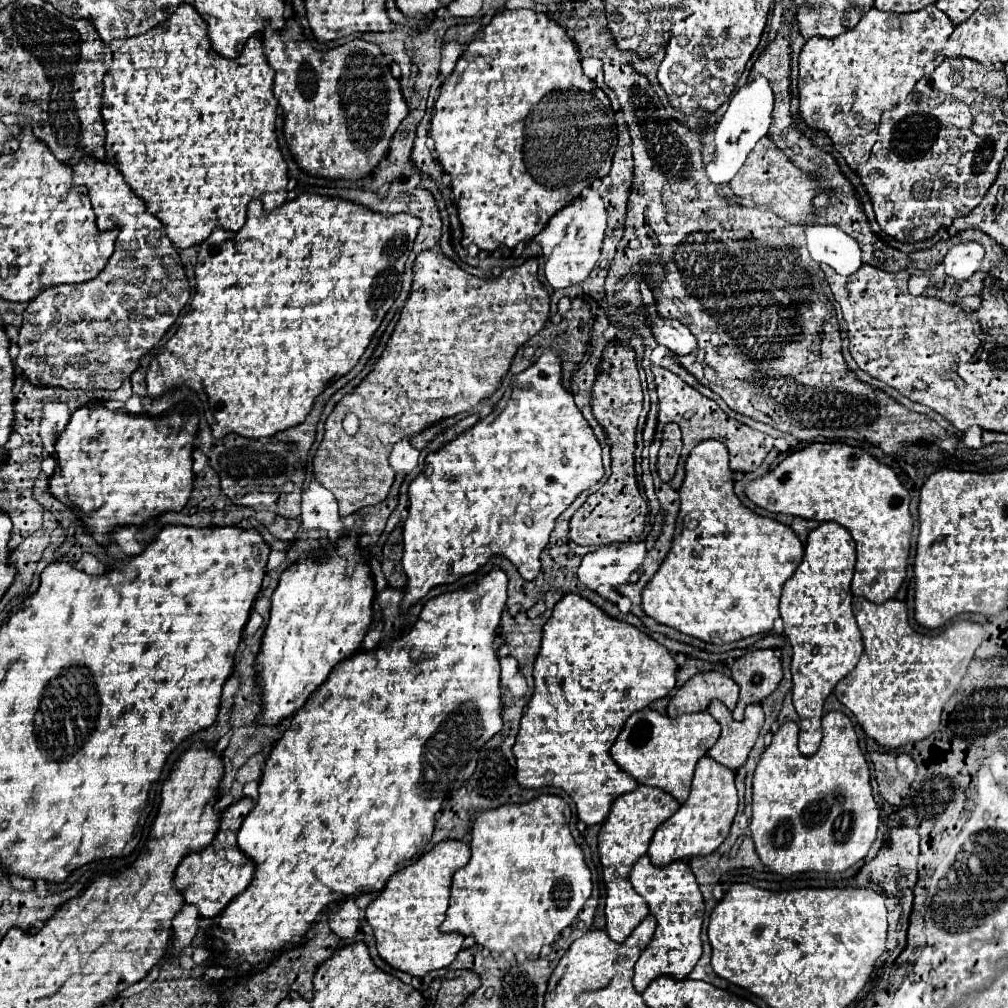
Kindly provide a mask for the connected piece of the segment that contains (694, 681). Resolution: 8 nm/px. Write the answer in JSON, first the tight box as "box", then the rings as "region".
{"box":[668,671,738,717],"region":[[[718,671],[698,673],[690,681],[684,683],[684,687],[678,689],[678,693],[672,697],[668,715],[680,717],[686,713],[698,713],[706,711],[710,701],[722,701],[730,711],[736,707],[738,701],[738,685],[732,677],[722,675]]]}

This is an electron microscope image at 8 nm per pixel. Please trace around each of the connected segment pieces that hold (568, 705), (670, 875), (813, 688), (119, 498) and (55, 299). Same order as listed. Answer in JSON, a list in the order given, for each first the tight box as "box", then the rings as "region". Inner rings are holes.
[{"box":[514,593,676,825],"region":[[[568,593],[564,595],[556,605],[554,605],[554,611],[552,611],[552,617],[546,621],[544,625],[544,635],[542,635],[542,649],[534,661],[534,693],[528,701],[528,711],[522,715],[522,721],[520,721],[520,731],[518,731],[518,739],[514,743],[514,757],[516,757],[516,779],[518,779],[518,785],[520,787],[528,787],[528,789],[538,789],[538,787],[546,787],[546,785],[552,785],[552,787],[560,787],[564,789],[576,803],[576,809],[578,809],[578,819],[584,821],[586,825],[596,825],[596,823],[602,823],[610,811],[610,805],[616,801],[616,797],[624,795],[624,793],[630,793],[638,787],[636,779],[632,775],[628,775],[626,771],[622,771],[616,761],[610,757],[610,747],[612,743],[616,741],[618,733],[622,731],[622,725],[626,723],[626,719],[634,713],[634,711],[640,711],[640,709],[646,709],[650,703],[666,697],[674,685],[676,685],[676,661],[674,657],[670,655],[670,651],[656,643],[652,637],[648,637],[646,633],[642,633],[640,629],[636,629],[634,625],[630,623],[624,623],[624,621],[618,621],[618,619],[612,619],[608,617],[604,611],[600,611],[596,605],[592,605],[588,599],[580,597],[580,595],[574,595],[574,593]]]},{"box":[630,855,704,993],"region":[[[644,855],[636,861],[630,873],[630,883],[636,889],[636,893],[644,897],[644,901],[650,907],[650,913],[658,921],[650,945],[644,949],[634,967],[636,991],[642,993],[648,987],[648,983],[660,975],[686,979],[702,955],[700,929],[704,917],[704,899],[690,865],[686,861],[672,861],[666,867],[656,867],[650,863],[650,857]]]},{"box":[780,521,864,755],"region":[[[828,521],[808,535],[808,541],[804,547],[804,559],[794,571],[794,575],[784,583],[784,591],[780,599],[780,615],[784,619],[784,635],[792,645],[792,683],[794,683],[792,699],[794,699],[796,713],[800,717],[798,749],[802,755],[814,755],[818,751],[818,745],[822,741],[820,719],[822,719],[824,701],[834,691],[836,683],[856,667],[862,655],[864,643],[862,643],[862,635],[856,625],[856,619],[852,615],[852,593],[850,593],[854,563],[856,563],[856,549],[854,549],[854,539],[850,537],[850,531],[834,521]]]},{"box":[50,401,198,545],"region":[[[90,401],[86,407],[74,411],[70,423],[56,441],[56,463],[54,475],[50,477],[50,491],[62,503],[76,507],[80,517],[86,521],[92,513],[100,513],[100,521],[86,521],[90,533],[100,545],[108,541],[108,533],[116,525],[142,525],[146,519],[166,513],[182,511],[192,493],[192,453],[198,431],[198,415],[180,413],[176,409],[166,411],[160,417],[128,415],[126,411],[112,411],[104,401]]]},{"box":[16,155,190,389],"region":[[[74,155],[68,165],[74,169],[74,185],[88,187],[92,205],[116,205],[104,207],[104,211],[112,211],[108,221],[110,225],[118,225],[120,233],[114,243],[114,253],[98,277],[78,285],[46,287],[40,295],[36,295],[36,299],[32,299],[32,303],[28,303],[22,313],[24,321],[18,337],[20,353],[16,357],[16,367],[30,383],[42,387],[60,385],[66,389],[118,389],[138,369],[140,359],[156,347],[162,335],[186,309],[190,299],[190,283],[164,225],[156,219],[156,215],[146,211],[146,203],[128,187],[112,163],[94,161],[86,155]]]}]

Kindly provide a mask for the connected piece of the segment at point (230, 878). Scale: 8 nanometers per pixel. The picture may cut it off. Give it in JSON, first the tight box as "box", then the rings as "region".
{"box":[176,797,256,917],"region":[[[244,797],[238,803],[224,809],[222,817],[220,817],[220,829],[218,829],[214,841],[204,851],[188,855],[176,869],[176,887],[182,891],[186,903],[192,903],[198,907],[202,917],[220,915],[224,911],[224,907],[236,895],[240,895],[254,877],[254,869],[256,869],[254,861],[248,859],[242,853],[242,849],[238,849],[238,843],[236,843],[238,829],[252,807],[254,807],[254,801],[250,797]]]}

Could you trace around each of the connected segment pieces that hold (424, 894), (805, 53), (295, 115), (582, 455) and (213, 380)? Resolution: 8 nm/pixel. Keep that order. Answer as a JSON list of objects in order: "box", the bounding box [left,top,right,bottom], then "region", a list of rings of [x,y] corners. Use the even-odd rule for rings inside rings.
[{"box":[366,839,470,977],"region":[[[446,839],[424,853],[416,863],[396,871],[382,893],[366,907],[366,919],[374,929],[380,957],[394,969],[406,971],[414,977],[424,977],[430,971],[442,969],[454,961],[462,949],[464,935],[440,933],[448,901],[450,881],[456,869],[464,867],[470,859],[470,847],[458,839]]]},{"box":[800,5,954,169],"region":[[[936,5],[924,7],[916,13],[884,13],[870,9],[856,27],[846,31],[836,39],[808,39],[800,53],[800,115],[808,127],[822,129],[830,135],[836,151],[848,161],[852,169],[868,161],[870,149],[876,143],[876,129],[882,111],[904,101],[904,97],[914,89],[916,81],[930,71],[934,71],[944,61],[944,45],[948,35],[954,33],[954,25]]]},{"box":[262,17,408,179],"region":[[[296,17],[286,19],[284,29],[280,31],[266,23],[262,43],[266,61],[276,73],[274,97],[284,111],[284,135],[298,165],[310,175],[330,179],[360,179],[374,171],[378,161],[388,153],[388,145],[400,121],[408,115],[408,105],[402,97],[400,83],[390,73],[390,65],[386,63],[380,47],[364,39],[352,39],[340,47],[318,51],[304,37]]]},{"box":[402,351,604,611],"region":[[[544,351],[544,355],[540,355],[540,359],[524,369],[522,373],[516,375],[516,385],[512,389],[512,395],[504,407],[504,411],[492,421],[488,423],[488,419],[480,419],[474,427],[466,429],[462,435],[458,435],[454,441],[446,443],[444,447],[440,447],[438,451],[430,453],[424,461],[424,469],[422,473],[410,483],[408,495],[410,495],[410,507],[408,507],[408,517],[404,521],[404,557],[402,557],[402,567],[408,575],[408,585],[406,585],[406,597],[402,601],[402,611],[406,611],[410,605],[414,605],[416,601],[420,601],[434,585],[444,585],[444,583],[454,583],[458,577],[474,573],[476,569],[480,569],[490,555],[494,553],[502,553],[504,557],[508,557],[520,571],[520,575],[524,579],[534,579],[540,571],[540,553],[544,551],[544,547],[548,545],[548,537],[554,529],[554,521],[556,517],[568,509],[568,505],[584,491],[590,489],[592,485],[596,485],[604,475],[604,467],[602,467],[602,447],[596,441],[596,435],[592,431],[592,427],[588,425],[588,421],[584,419],[582,411],[576,407],[574,403],[574,395],[570,391],[564,389],[564,385],[560,383],[560,355],[556,355],[556,351]]]},{"box":[148,193,420,439],"region":[[[302,193],[270,213],[264,213],[259,199],[252,199],[240,231],[218,227],[200,243],[196,293],[176,333],[150,363],[148,395],[154,399],[180,385],[192,387],[204,401],[204,417],[216,439],[228,433],[250,439],[272,437],[302,423],[314,397],[358,363],[374,331],[398,299],[404,263],[418,229],[420,219],[414,215],[380,215],[336,197]]]}]

